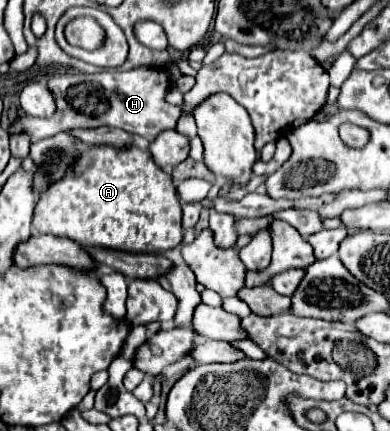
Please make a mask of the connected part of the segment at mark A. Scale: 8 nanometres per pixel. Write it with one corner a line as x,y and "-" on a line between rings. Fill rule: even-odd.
92,146
80,154
64,180
40,196
32,226
36,234
70,238
84,248
152,254
180,246
182,206
172,176
154,166
148,150

